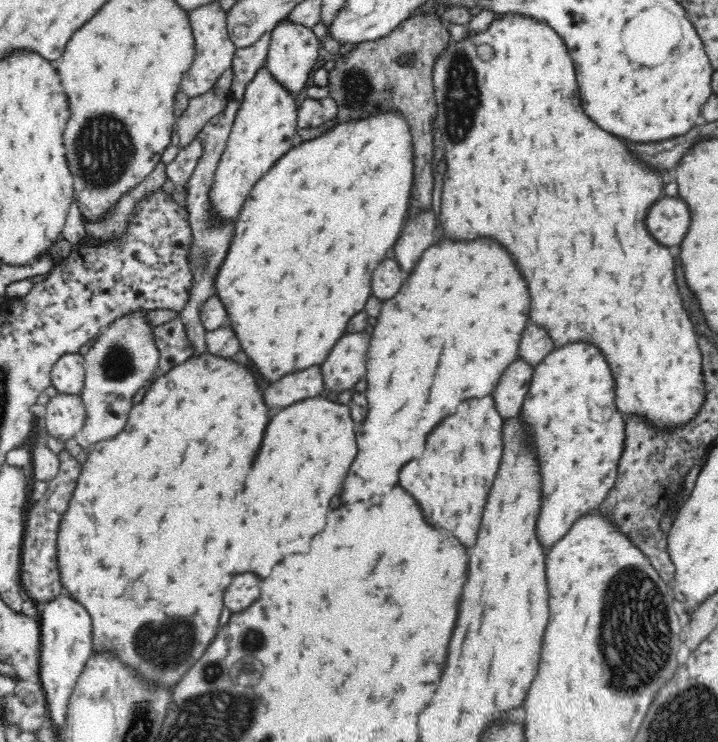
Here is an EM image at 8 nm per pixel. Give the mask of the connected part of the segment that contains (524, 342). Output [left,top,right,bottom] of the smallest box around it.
[518,326,552,366]

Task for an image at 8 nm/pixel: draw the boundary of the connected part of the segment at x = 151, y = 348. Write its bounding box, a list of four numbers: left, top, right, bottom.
[74,310,159,448]

